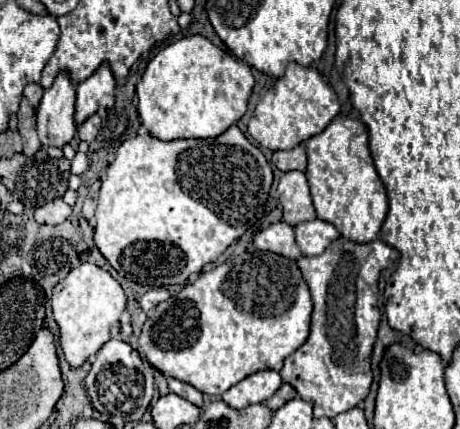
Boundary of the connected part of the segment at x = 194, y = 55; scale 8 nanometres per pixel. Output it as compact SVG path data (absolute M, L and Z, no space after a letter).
M204 36L182 38L160 50L136 84L142 126L158 140L216 138L236 124L254 88L250 66L216 48Z

